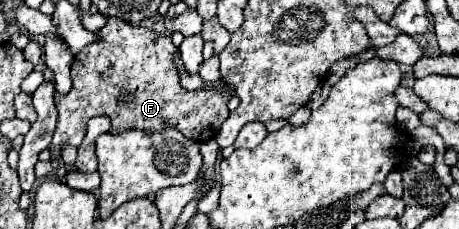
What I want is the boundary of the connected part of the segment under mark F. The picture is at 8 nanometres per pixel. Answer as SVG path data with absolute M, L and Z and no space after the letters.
M108 18L108 22L96 30L98 38L88 44L86 48L82 48L70 66L72 72L72 90L68 94L54 94L56 98L56 108L60 112L60 120L54 132L54 140L52 140L52 160L56 160L62 152L62 148L68 146L78 146L84 140L86 134L86 122L94 116L110 116L112 120L112 134L120 134L124 130L136 128L136 130L148 130L148 132L156 132L162 128L176 128L178 132L182 132L186 138L194 140L194 142L202 142L202 140L210 140L216 136L216 132L220 130L222 122L228 118L228 108L226 102L228 98L214 92L214 90L186 90L180 84L180 70L176 66L176 54L178 48L172 44L170 36L164 34L156 34L148 28L142 26L132 26L124 20L118 18Z

